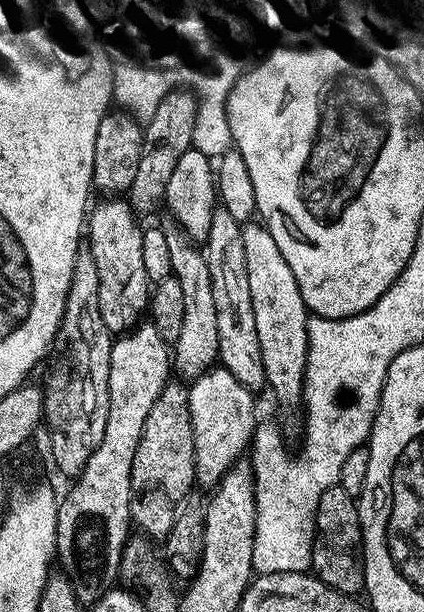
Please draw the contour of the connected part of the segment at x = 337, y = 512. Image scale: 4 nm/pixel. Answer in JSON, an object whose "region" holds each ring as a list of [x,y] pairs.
{"region":[[[339,483],[325,490],[321,502],[317,502],[311,568],[333,590],[347,596],[363,592],[363,528],[359,524],[359,506],[356,497],[345,494]]]}

